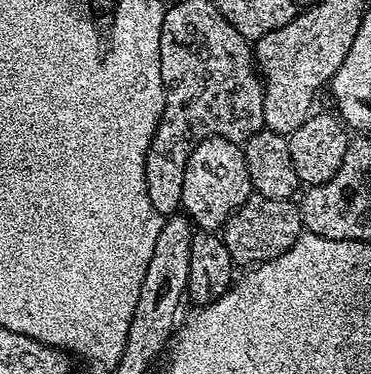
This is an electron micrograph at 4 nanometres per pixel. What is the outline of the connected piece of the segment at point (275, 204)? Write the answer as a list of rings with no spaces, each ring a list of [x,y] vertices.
[[[257,193],[251,194],[250,199],[228,217],[226,226],[220,231],[224,245],[228,245],[228,253],[232,253],[238,265],[257,265],[280,257],[280,253],[288,250],[303,233],[302,212],[297,202],[264,197]]]

